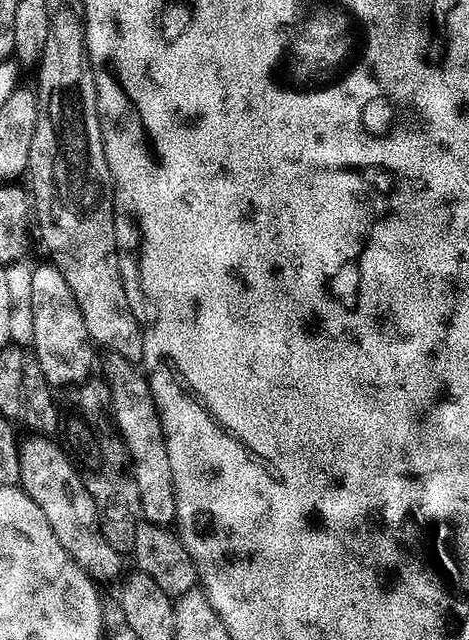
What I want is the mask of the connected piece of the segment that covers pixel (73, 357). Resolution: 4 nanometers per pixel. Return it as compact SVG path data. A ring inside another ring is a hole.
M45 264L33 272L32 279L28 282L28 290L32 293L33 302L32 346L36 349L33 350L34 357L42 368L42 376L46 376L46 380L54 388L76 388L87 382L93 373L94 343L88 337L86 320L82 320L78 300L74 300L74 292L70 292L66 276L62 276L56 266Z

